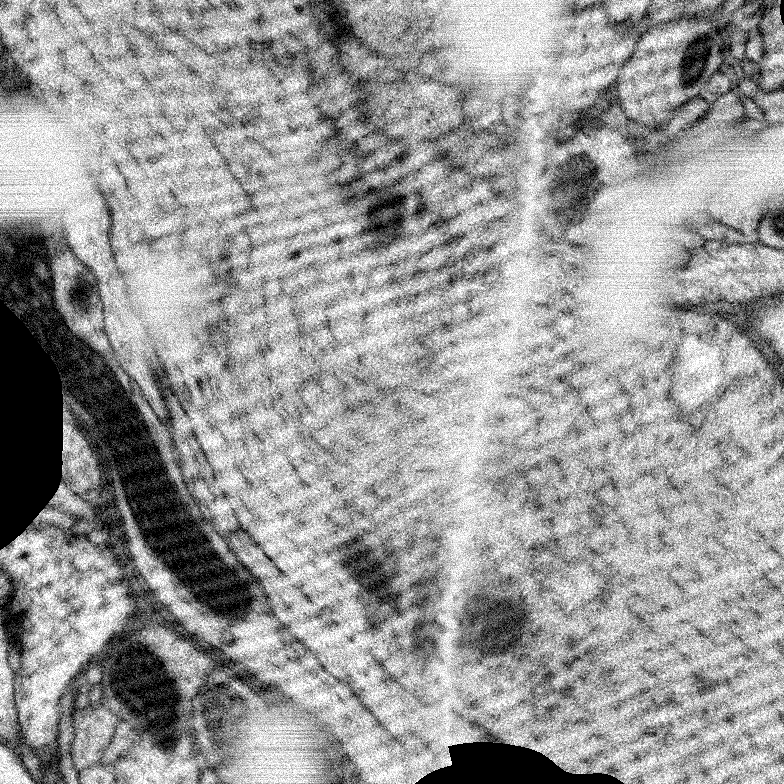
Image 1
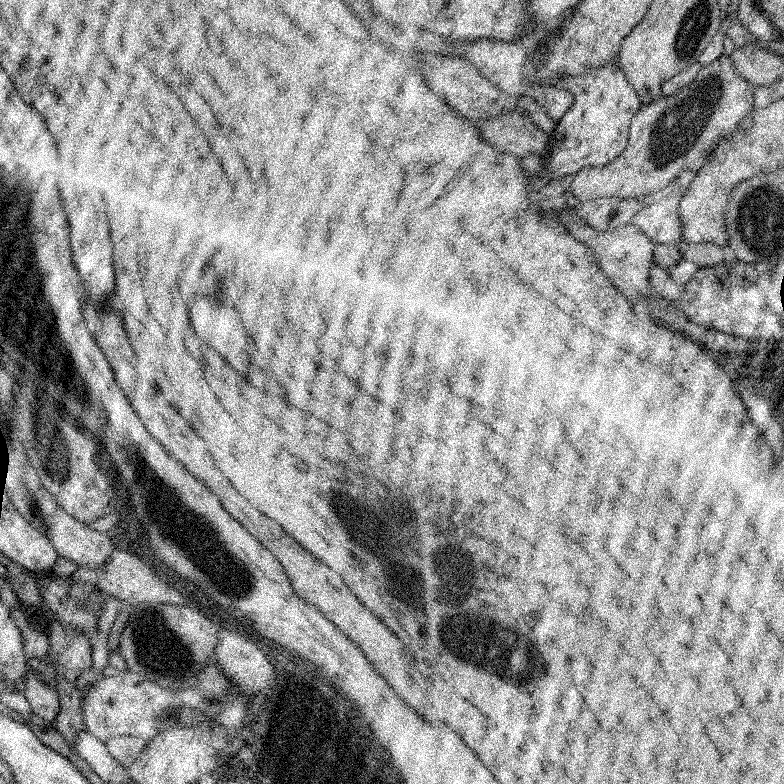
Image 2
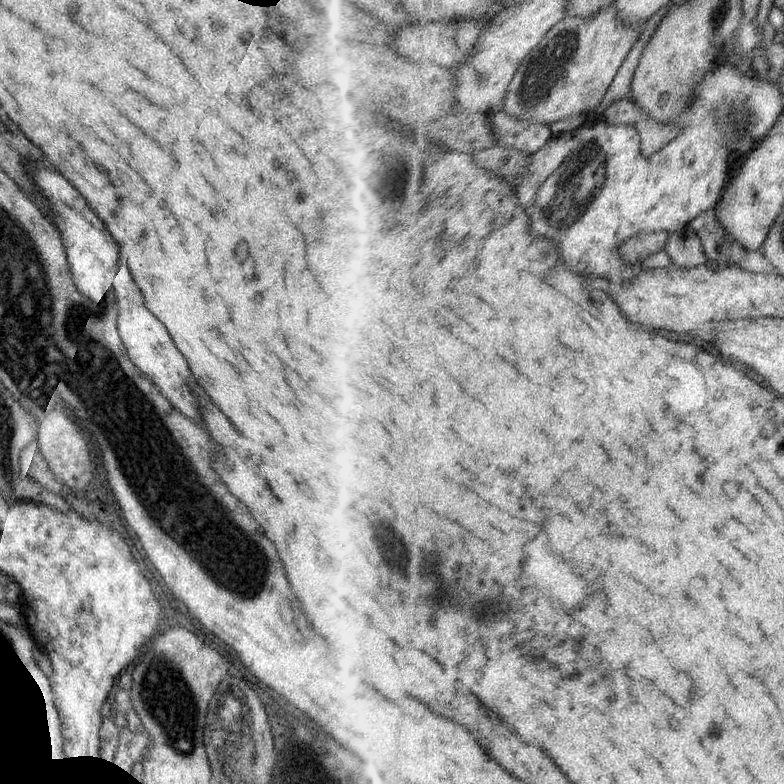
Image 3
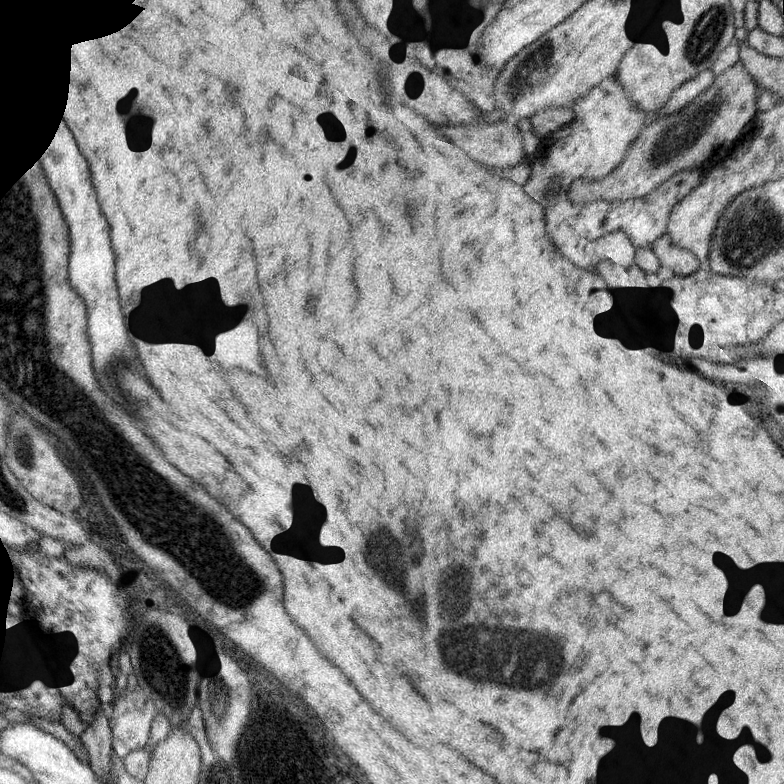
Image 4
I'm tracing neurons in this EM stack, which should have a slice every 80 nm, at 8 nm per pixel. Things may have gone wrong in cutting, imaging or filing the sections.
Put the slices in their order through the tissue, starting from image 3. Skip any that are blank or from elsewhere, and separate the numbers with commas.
3, 1, 4, 2

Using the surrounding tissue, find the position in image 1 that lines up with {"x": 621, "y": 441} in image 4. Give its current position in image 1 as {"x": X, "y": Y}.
{"x": 627, "y": 402}

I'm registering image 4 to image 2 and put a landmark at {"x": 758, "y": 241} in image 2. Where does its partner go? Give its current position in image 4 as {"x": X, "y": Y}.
{"x": 731, "y": 251}

